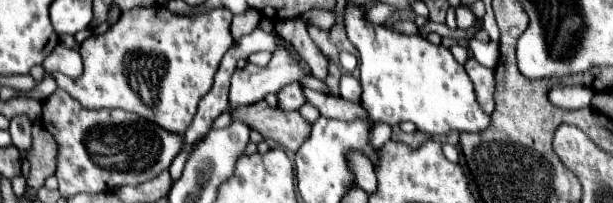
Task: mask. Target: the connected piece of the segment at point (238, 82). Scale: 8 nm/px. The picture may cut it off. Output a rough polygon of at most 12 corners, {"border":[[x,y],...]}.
{"border":[[262,17],[260,29],[278,36],[268,67],[236,69],[230,109],[262,101],[310,73]]}

